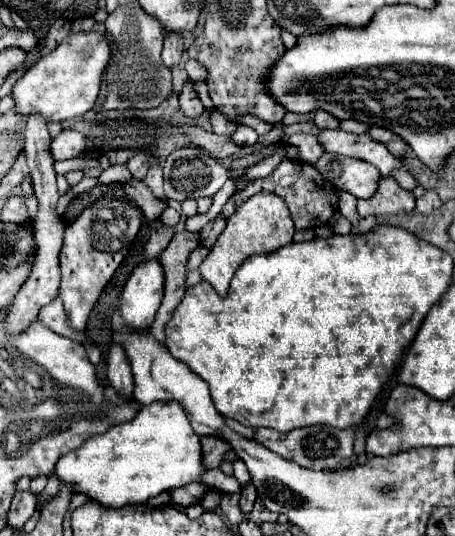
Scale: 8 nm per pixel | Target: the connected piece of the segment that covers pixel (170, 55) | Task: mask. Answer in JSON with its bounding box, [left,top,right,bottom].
[162,33,184,69]

